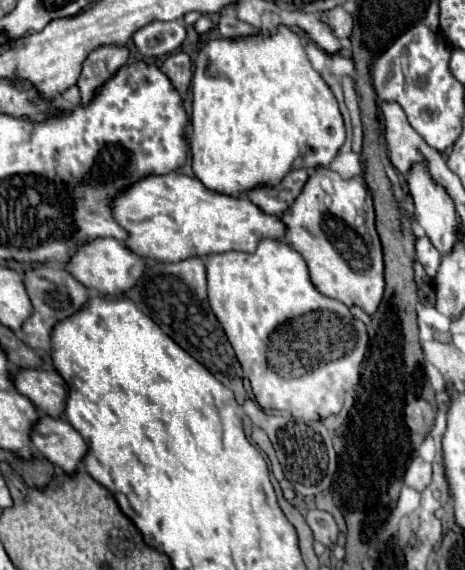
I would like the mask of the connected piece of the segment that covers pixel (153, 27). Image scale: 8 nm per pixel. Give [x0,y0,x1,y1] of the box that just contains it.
[135,20,187,58]

